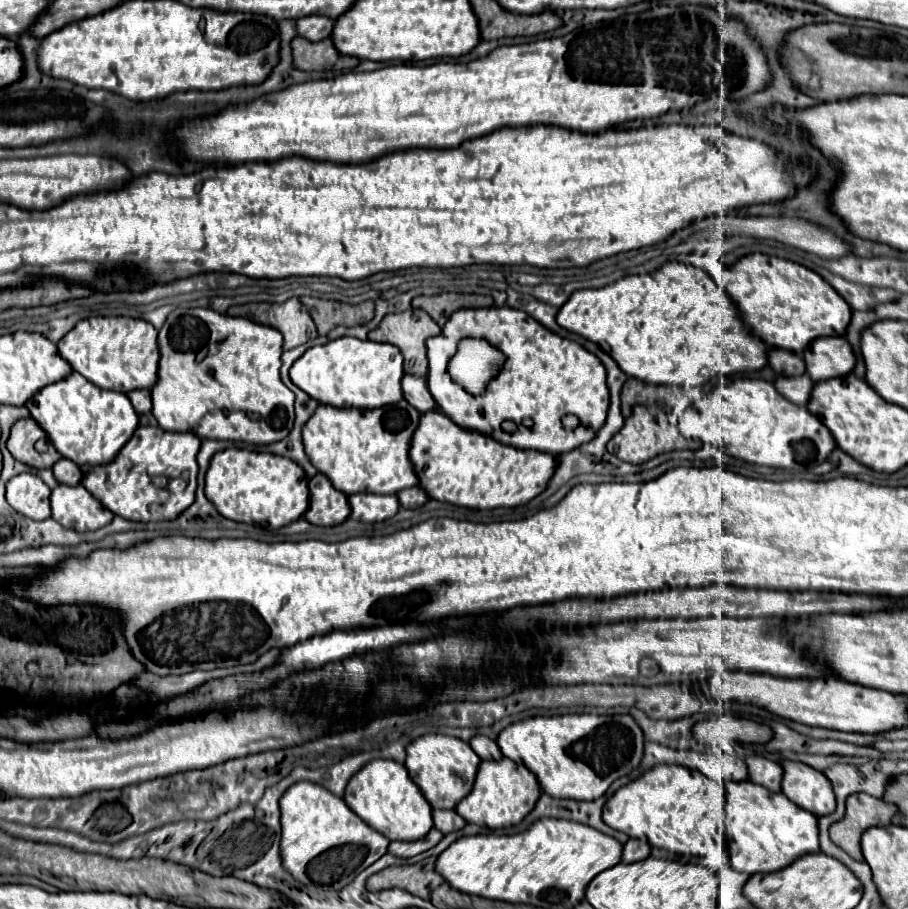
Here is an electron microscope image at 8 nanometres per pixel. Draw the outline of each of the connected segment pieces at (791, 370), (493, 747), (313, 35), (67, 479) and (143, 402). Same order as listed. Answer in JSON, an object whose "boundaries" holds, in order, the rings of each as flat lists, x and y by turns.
{"boundaries":[[[772,349,768,353,768,363,776,375,802,375,806,371,802,355,786,349]],[[476,735,476,737,472,737,472,739,470,739,470,745,472,745,472,751,474,751,480,759,494,759,494,761,496,761,496,759,502,757,498,745,496,745,492,739,488,739,486,735]],[[308,15,296,21,298,27,298,35,312,39,312,41,320,41,326,39,328,35,332,35,334,29,334,19,324,17,324,15]],[[60,459,54,467,52,467,54,475,56,475,56,481,58,483,68,483,68,485,78,485,80,479,82,479,82,471,76,463,72,463,70,459]],[[138,389,138,391,130,391,128,393,134,411,136,413,148,413,152,409,152,399,150,399,150,389]]]}

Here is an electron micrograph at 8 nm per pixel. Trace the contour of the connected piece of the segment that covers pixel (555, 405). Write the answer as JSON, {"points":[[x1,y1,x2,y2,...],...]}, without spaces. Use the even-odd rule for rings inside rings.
{"points":[[504,307,488,309,462,309,452,313,452,319,442,327,438,337,428,339,428,389,432,391,440,409,460,427,482,431,504,445,518,449,536,449,552,455,572,451,582,443,596,437,596,431,606,421,610,405,610,393,606,387,606,369,602,361,584,349,582,345,550,333,536,319,524,311],[474,337,484,339,500,353,504,353,504,367,492,377,484,389,484,395,472,395,464,387,452,381,448,373,448,361,458,349,458,341],[574,413,580,417,580,427,568,431,562,427,562,417],[512,419,518,423,516,433,504,433,498,423],[532,419,532,427,524,427,522,421]]}

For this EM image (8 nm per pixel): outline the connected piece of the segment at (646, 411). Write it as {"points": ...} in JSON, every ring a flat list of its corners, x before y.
{"points":[[634,407,624,427,608,441,608,451,628,463,646,463,654,459,656,455,672,451,672,449,674,449,674,439,670,435,668,415,660,407]]}

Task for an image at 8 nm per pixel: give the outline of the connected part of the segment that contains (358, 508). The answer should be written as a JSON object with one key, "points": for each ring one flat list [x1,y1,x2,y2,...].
{"points":[[356,493,356,495,350,495,350,507,352,507,350,519,364,521,364,523,376,523,376,521,394,517,400,509,400,503,396,495]]}

